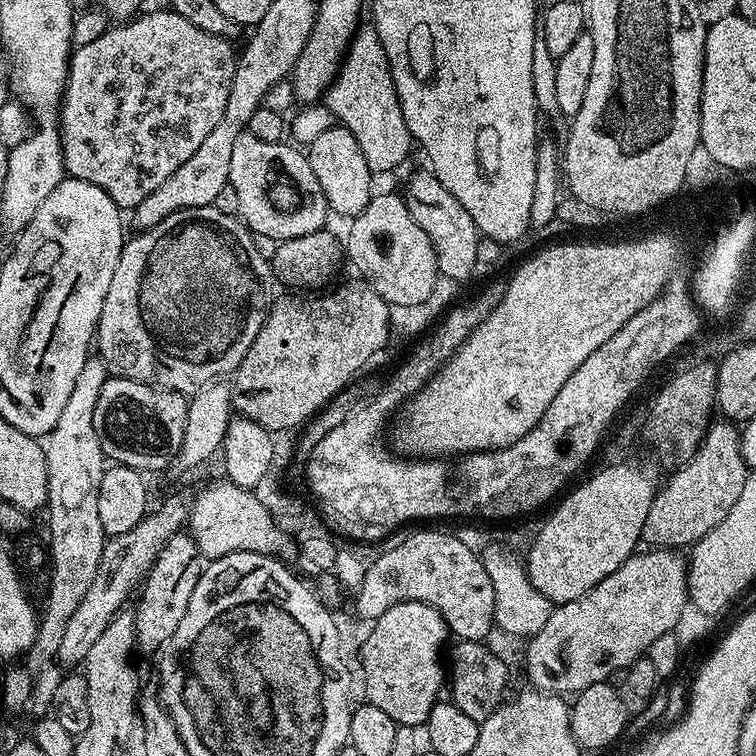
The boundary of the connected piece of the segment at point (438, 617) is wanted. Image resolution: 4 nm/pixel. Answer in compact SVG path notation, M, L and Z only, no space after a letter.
M403 600L386 610L378 619L371 621L368 637L360 648L360 668L364 671L364 692L367 703L378 706L380 710L390 714L397 726L404 725L419 729L427 725L428 715L440 692L440 683L445 683L446 668L440 665L440 651L450 640L450 633L442 614L434 610L434 606L426 606L426 602Z

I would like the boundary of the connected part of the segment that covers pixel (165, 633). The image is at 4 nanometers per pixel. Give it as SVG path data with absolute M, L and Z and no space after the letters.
M181 530L166 542L164 549L149 569L139 589L140 601L134 607L136 617L136 646L142 653L159 653L165 642L182 626L183 616L190 608L190 596L194 594L194 586L198 586L198 578L202 571L202 557L198 546L187 531Z

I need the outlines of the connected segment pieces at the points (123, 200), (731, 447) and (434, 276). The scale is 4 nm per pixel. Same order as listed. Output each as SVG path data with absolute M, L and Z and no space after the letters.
M171 10L164 12L141 11L139 14L117 23L114 26L108 26L105 32L94 42L79 46L73 51L68 62L68 80L64 84L64 98L62 101L62 143L64 145L64 170L73 180L82 182L94 182L94 186L102 186L110 198L122 210L135 210L144 198L150 198L166 178L172 174L184 162L202 146L202 141L218 126L222 114L226 111L226 98L230 98L230 86L234 82L236 73L237 53L232 53L233 41L226 36L218 34L206 34L206 30L198 30L194 22L186 22L182 14Z
M713 422L698 450L683 461L680 469L663 485L657 487L656 497L650 502L646 523L642 525L641 541L649 549L684 550L699 542L730 510L746 486L749 469L740 449L741 429L731 422Z
M384 192L373 195L372 200L357 216L351 217L346 238L346 256L357 268L359 275L374 289L390 306L396 304L400 310L422 305L430 292L434 290L435 282L440 277L440 267L436 261L436 251L422 226L414 222L410 210L404 205L403 195Z

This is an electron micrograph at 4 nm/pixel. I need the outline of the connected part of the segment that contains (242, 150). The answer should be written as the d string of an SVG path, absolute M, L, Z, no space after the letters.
M245 130L234 142L228 182L238 193L239 219L257 237L279 242L312 234L328 224L330 209L326 194L318 186L314 170L310 170L307 155L291 143L262 142Z

